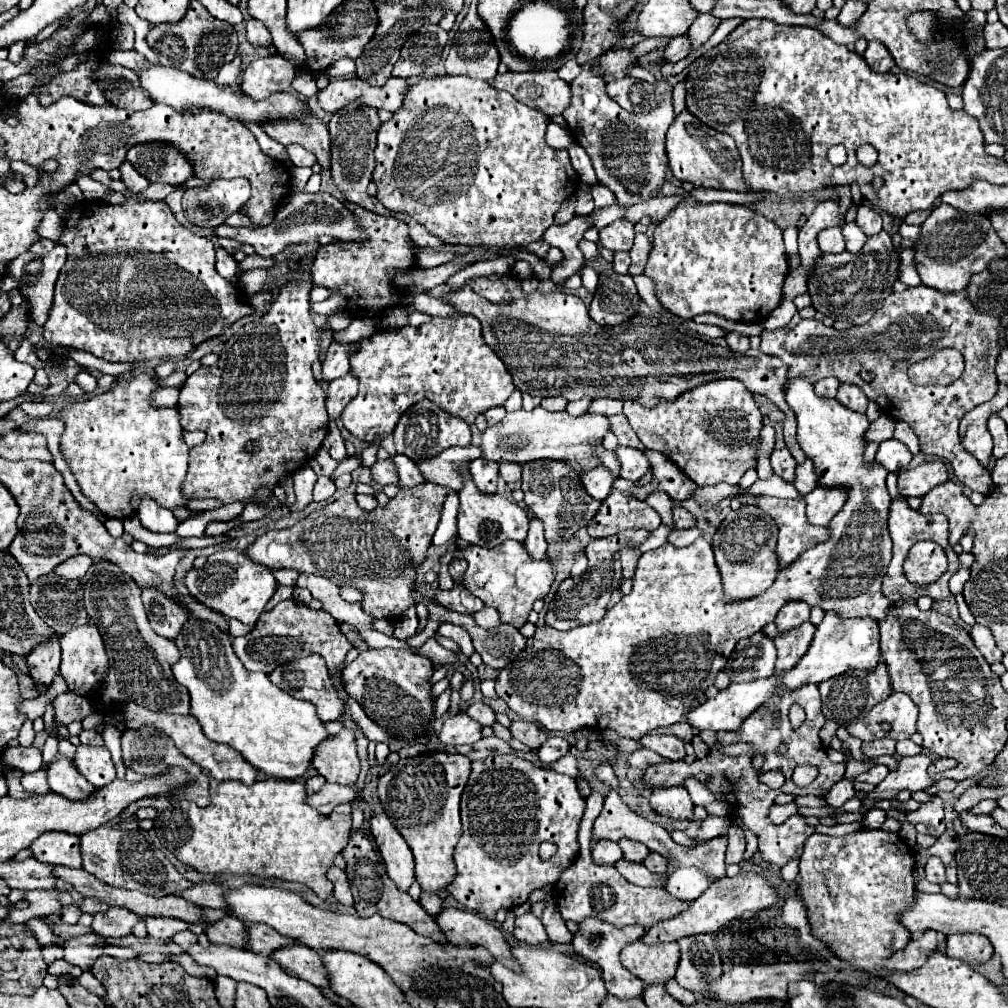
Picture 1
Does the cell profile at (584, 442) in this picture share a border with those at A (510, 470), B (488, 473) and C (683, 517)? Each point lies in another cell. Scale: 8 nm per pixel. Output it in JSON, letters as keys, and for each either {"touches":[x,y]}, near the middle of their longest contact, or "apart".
{"A":{"touches":[510,462]},"B":{"touches":[491,460]},"C":"apart"}

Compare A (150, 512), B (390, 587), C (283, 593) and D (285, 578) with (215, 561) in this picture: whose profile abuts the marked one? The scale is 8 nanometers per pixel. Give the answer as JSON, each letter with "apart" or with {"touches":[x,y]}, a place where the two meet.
{"A":"apart","B":{"touches":[256,561]},"C":{"touches":[269,600]},"D":{"touches":[273,576]}}

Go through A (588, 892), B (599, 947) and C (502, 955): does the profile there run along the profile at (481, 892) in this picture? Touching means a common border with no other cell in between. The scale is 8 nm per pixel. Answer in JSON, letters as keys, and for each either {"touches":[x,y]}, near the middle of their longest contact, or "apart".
{"A":{"touches":[565,868]},"B":"apart","C":{"touches":[480,914]}}

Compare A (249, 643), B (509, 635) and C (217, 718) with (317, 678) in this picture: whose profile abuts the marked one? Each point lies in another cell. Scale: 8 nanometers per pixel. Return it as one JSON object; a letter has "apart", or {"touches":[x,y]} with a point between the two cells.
{"A":{"touches":[304,657]},"B":"apart","C":{"touches":[297,698]}}

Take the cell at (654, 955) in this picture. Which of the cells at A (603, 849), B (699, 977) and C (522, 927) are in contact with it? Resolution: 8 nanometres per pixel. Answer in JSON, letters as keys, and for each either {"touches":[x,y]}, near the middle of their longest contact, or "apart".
{"A":"apart","B":{"touches":[679,958]},"C":"apart"}

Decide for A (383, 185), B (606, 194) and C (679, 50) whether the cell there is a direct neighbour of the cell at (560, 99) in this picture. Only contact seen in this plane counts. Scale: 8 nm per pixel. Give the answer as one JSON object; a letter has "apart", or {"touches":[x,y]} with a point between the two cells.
{"A":{"touches":[518,100]},"B":"apart","C":"apart"}

